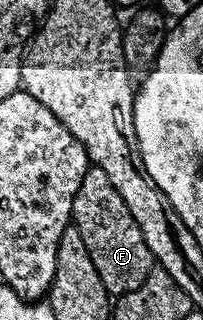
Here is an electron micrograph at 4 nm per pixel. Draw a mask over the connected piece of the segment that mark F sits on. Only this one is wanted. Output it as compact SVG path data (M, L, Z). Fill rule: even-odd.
M91 166L80 181L80 189L72 205L72 226L84 237L84 245L88 245L88 257L92 257L92 265L96 265L96 273L100 273L100 281L104 281L104 289L112 297L132 293L132 289L140 289L148 277L148 273L156 266L152 253L148 249L148 241L144 241L144 233L140 233L140 225L136 225L136 217L128 213L128 205L124 205L124 197L116 193L116 185L108 181L108 173L104 169Z

